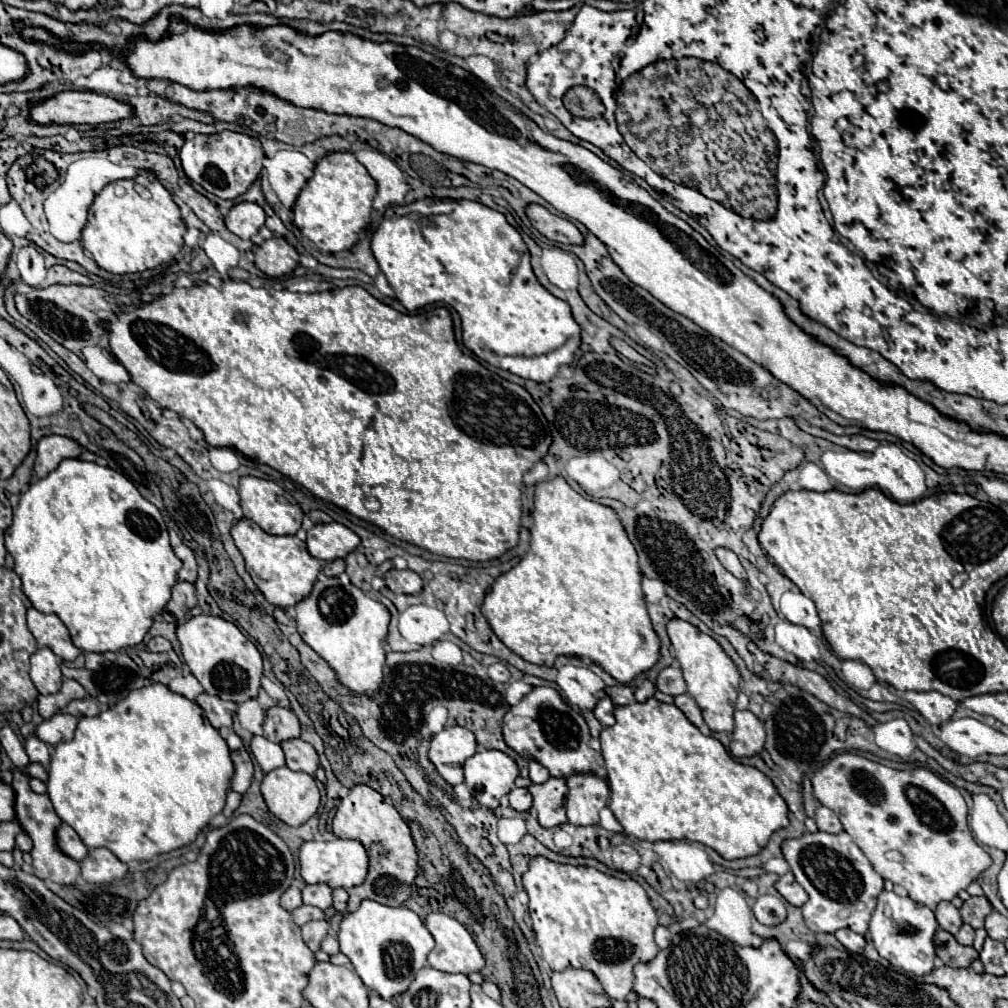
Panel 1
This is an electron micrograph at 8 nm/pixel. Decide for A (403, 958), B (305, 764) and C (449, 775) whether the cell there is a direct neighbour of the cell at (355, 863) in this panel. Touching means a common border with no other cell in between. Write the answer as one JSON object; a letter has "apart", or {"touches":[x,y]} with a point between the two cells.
{"A":"apart","B":"apart","C":"apart"}

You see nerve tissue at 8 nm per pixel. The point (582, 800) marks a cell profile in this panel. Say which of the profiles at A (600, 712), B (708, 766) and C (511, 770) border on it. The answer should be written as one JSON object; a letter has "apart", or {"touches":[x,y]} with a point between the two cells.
{"A":"apart","B":{"touches":[609,789]},"C":"apart"}

